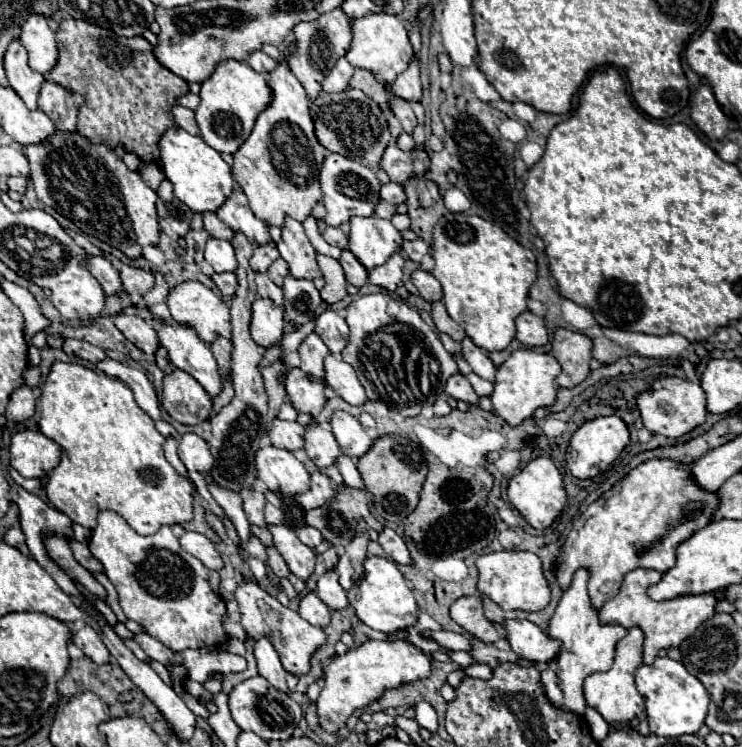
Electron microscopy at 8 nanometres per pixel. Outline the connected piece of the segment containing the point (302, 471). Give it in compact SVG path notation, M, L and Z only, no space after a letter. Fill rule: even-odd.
M263 445L255 455L257 477L271 489L297 495L309 489L309 473L291 451Z

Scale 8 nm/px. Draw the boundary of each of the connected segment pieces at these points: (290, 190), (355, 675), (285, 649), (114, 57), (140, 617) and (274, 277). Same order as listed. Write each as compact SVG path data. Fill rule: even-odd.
M281 59L269 73L271 103L259 113L251 135L233 155L235 163L231 167L233 177L245 191L255 217L277 227L283 225L285 215L305 221L313 207L321 201L319 167L327 151L315 137L307 93L287 63L287 59Z
M405 639L399 641L367 641L357 649L347 651L325 661L325 687L317 699L319 723L325 731L337 731L345 725L355 709L379 699L385 689L399 687L401 683L417 681L429 675L429 655L419 651Z
M245 581L245 583L241 583L237 587L237 591L233 595L235 595L237 603L239 603L241 625L243 625L246 634L251 635L253 639L259 639L261 635L271 637L271 641L275 645L275 651L279 653L285 671L295 673L295 675L309 673L313 653L327 641L325 631L321 627L315 627L315 625L307 623L297 611L281 605L273 595L269 595L259 585L253 585L253 583Z
M65 17L57 31L57 49L59 59L57 65L49 71L47 79L61 83L63 87L83 93L87 97L87 105L79 109L79 123L77 131L91 141L107 141L111 147L123 143L127 151L137 153L143 161L159 161L159 137L169 129L175 127L175 121L169 113L171 105L179 95L185 95L187 83L175 77L169 69L163 69L155 57L151 57L153 45L147 43L143 37L119 37L109 29L97 27L93 23Z
M101 511L87 545L91 555L103 565L107 579L115 585L127 619L137 621L147 635L161 641L167 649L177 653L205 647L221 649L231 639L223 627L227 617L225 601L209 585L207 567L179 547L170 526L143 537L115 511Z
M279 257L279 259L275 259L273 263L271 263L271 267L267 269L267 275L269 275L269 279L275 283L275 285L283 285L283 279L285 279L285 275L289 275L289 269L287 269L287 263Z

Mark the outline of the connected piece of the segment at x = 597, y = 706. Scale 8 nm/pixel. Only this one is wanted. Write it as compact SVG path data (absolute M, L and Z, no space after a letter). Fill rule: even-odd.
M631 629L615 649L615 663L605 673L593 673L583 683L585 701L589 707L593 707L609 725L625 725L639 713L643 713L643 697L639 695L635 687L635 671L641 667L641 645L643 645L643 633L641 629Z

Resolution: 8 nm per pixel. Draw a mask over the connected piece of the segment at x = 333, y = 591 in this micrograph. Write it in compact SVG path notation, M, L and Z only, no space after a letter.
M325 571L319 581L317 581L317 595L319 599L329 607L329 609L343 609L349 605L347 601L347 593L343 591L343 587L337 581L337 573Z

